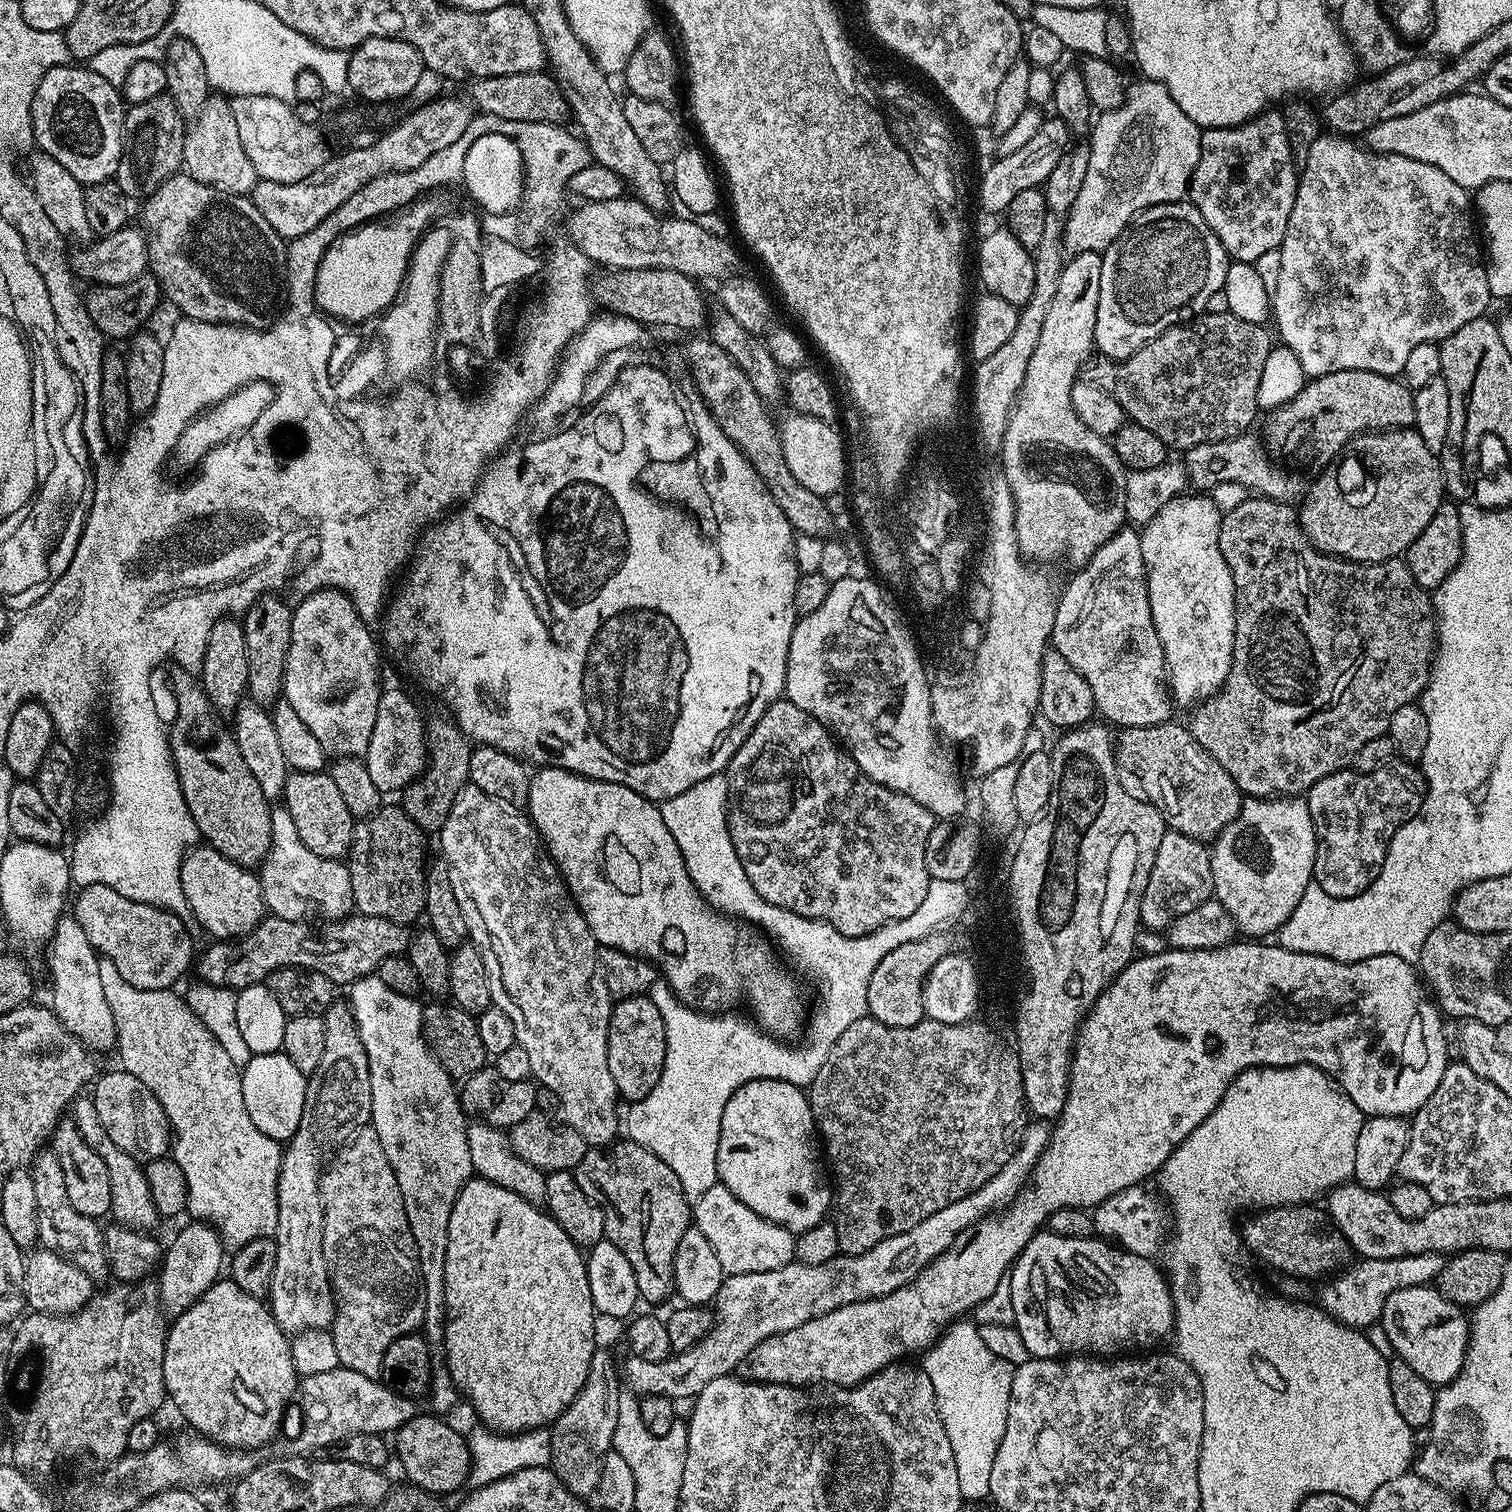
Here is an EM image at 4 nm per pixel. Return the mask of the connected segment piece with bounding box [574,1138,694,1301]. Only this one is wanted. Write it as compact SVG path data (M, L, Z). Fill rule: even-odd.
M624 1138L607 1146L589 1147L574 1169L574 1175L586 1198L596 1200L598 1197L604 1209L604 1235L626 1254L626 1262L630 1262L630 1270L634 1270L639 1299L671 1297L676 1278L676 1251L682 1234L686 1234L694 1220L690 1198L682 1190L678 1174L674 1174L662 1158Z

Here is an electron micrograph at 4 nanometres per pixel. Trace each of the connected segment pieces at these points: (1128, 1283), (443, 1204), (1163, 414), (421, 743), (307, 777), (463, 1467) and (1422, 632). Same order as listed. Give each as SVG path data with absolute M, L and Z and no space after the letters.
M1047 1230L1037 1232L1036 1237L1020 1251L1020 1257L1016 1259L1010 1269L1010 1294L1013 1296L1014 1327L1024 1341L1026 1350L1032 1358L1038 1360L1054 1360L1057 1358L1068 1358L1073 1354L1095 1354L1100 1358L1116 1358L1121 1354L1131 1353L1133 1350L1148 1350L1159 1340L1169 1339L1174 1328L1174 1317L1172 1314L1172 1292L1168 1289L1165 1273L1155 1263L1146 1257L1138 1257L1136 1254L1125 1252L1113 1243L1105 1239L1089 1238L1079 1240L1078 1238L1066 1238Z
M364 976L347 989L347 1003L350 1005L352 1021L356 1024L358 1038L366 1052L366 1062L370 1072L370 1127L378 1134L382 1150L395 1170L398 1190L402 1190L402 1202L406 1206L406 1222L410 1222L410 1234L416 1243L415 1258L420 1265L420 1286L424 1290L423 1335L429 1345L440 1346L444 1343L444 1271L446 1270L446 1246L450 1210L464 1189L466 1181L473 1179L470 1162L470 1145L466 1142L469 1121L460 1106L460 1098L454 1081L448 1071L440 1065L438 1058L428 1048L424 1040L421 1001L414 996L394 994L375 976Z
M1227 310L1200 313L1185 324L1168 328L1119 364L1099 357L1085 369L1085 379L1115 396L1125 415L1153 431L1171 451L1185 452L1206 442L1226 441L1241 435L1258 414L1258 385L1268 354L1274 347L1268 328L1247 322Z
M385 687L380 694L370 744L362 758L374 786L381 794L399 793L424 771L427 758L426 722L420 718L415 702L402 689Z
M291 771L282 797L284 807L293 819L298 836L307 847L324 860L343 859L352 844L356 818L344 805L334 780L327 771Z
M417 1414L413 1420L406 1422L402 1427L397 1428L394 1433L394 1456L400 1459L400 1464L404 1467L404 1472L409 1476L411 1483L417 1488L424 1488L433 1494L445 1494L452 1492L455 1488L463 1489L465 1480L468 1478L469 1455L468 1442L463 1435L459 1436L450 1425L447 1419L436 1414Z
M1256 494L1246 502L1242 502L1242 506L1234 506L1234 510L1225 512L1220 517L1218 546L1226 558L1226 566L1230 566L1230 574L1234 578L1234 586L1236 587L1236 633L1234 634L1232 665L1220 691L1195 705L1193 712L1196 713L1192 716L1190 727L1194 738L1198 742L1198 746L1202 746L1202 750L1206 750L1206 754L1210 754L1210 758L1214 758L1214 762L1218 762L1218 766L1222 766L1222 770L1226 770L1226 774L1230 774L1230 778L1234 778L1234 782L1240 787L1241 793L1248 798L1300 798L1308 793L1310 786L1314 786L1314 782L1326 778L1326 774L1334 774L1342 768L1349 767L1355 761L1358 750L1362 750L1362 746L1366 746L1366 742L1374 742L1374 738L1387 733L1390 726L1390 717L1393 716L1394 710L1398 710L1398 706L1411 704L1424 693L1424 689L1428 687L1428 678L1432 674L1432 657L1436 651L1436 610L1432 607L1429 589L1418 586L1414 574L1410 574L1407 563L1403 559L1397 558L1395 560L1383 560L1377 564L1359 564L1353 560L1344 560L1341 556L1328 556L1324 552L1319 552L1309 542L1307 534L1305 534L1300 525L1297 509L1292 507L1291 503L1283 500L1270 500L1267 496Z

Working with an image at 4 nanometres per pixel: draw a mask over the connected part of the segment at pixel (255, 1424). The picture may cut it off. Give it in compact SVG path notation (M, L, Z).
M221 1278L202 1294L194 1306L190 1306L171 1321L164 1338L164 1391L167 1399L184 1415L184 1420L189 1424L193 1433L199 1434L206 1440L212 1440L216 1444L222 1444L225 1448L243 1448L245 1450L263 1449L263 1444L271 1445L277 1439L284 1422L284 1412L288 1405L293 1403L298 1391L298 1377L294 1370L294 1358L292 1357L292 1346L289 1337L281 1331L274 1317L272 1309L259 1296L246 1294L242 1286L238 1286L231 1278Z

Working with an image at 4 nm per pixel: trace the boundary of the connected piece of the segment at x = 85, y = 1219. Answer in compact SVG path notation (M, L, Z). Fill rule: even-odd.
M41 1151L31 1168L34 1191L37 1193L39 1243L50 1252L59 1252L65 1260L78 1266L91 1278L94 1284L100 1284L111 1277L108 1250L105 1246L103 1227L93 1217L75 1210L70 1200L69 1187L66 1186L65 1172L55 1151Z

